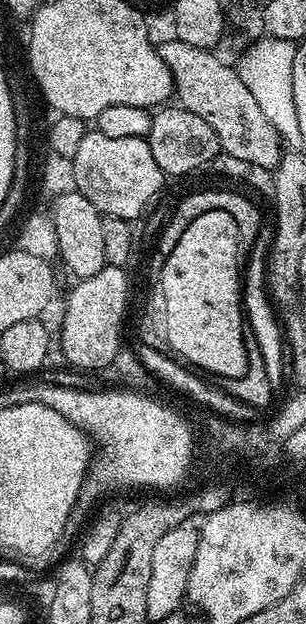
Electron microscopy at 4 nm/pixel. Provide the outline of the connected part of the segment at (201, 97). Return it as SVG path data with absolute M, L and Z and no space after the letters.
M174 38L160 43L158 50L175 80L174 99L182 108L205 118L205 122L213 126L213 134L217 134L224 153L272 170L279 165L285 145L232 65L230 68L225 61L218 60L214 51L189 46Z

